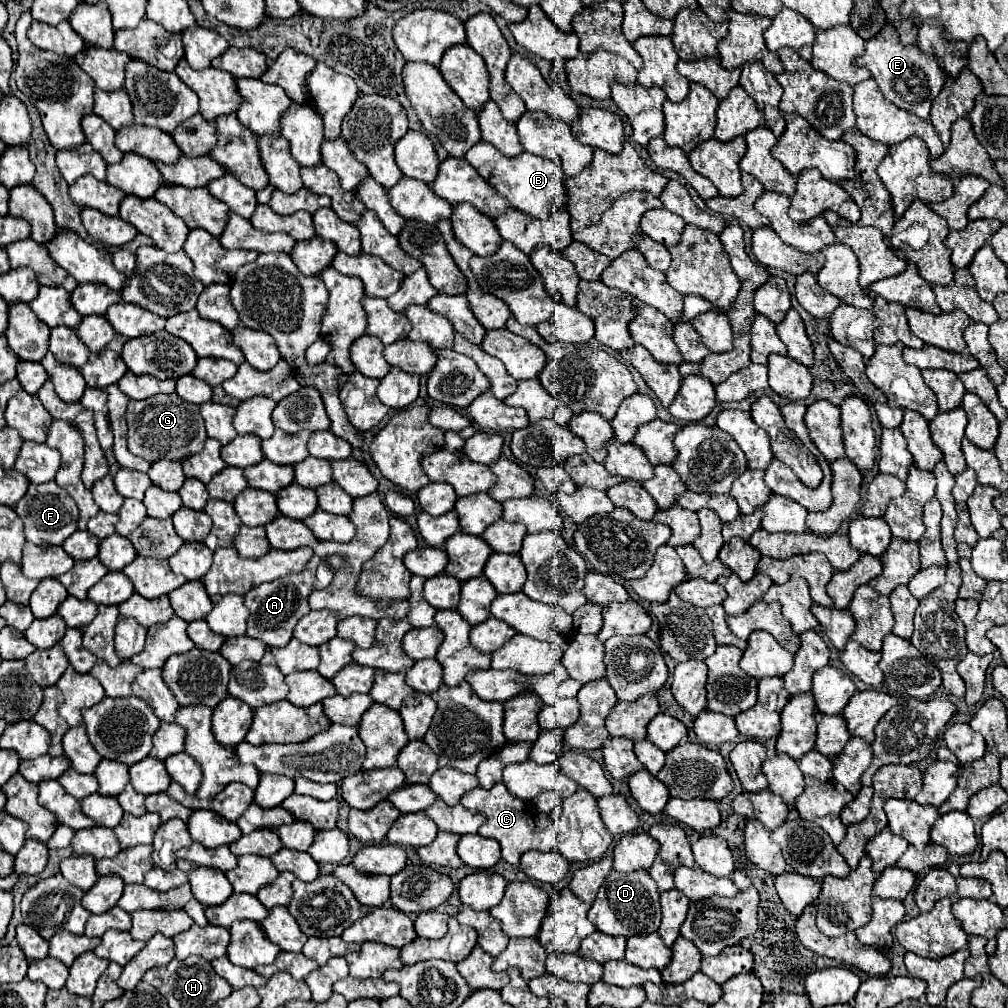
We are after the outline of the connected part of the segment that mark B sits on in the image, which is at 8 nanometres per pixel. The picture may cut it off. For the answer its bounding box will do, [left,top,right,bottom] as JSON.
[464,141,566,219]

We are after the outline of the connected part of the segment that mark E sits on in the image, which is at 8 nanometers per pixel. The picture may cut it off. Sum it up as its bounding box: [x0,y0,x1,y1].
[856,23,946,121]

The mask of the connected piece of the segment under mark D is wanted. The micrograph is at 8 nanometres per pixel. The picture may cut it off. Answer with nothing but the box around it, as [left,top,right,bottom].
[588,871,660,935]

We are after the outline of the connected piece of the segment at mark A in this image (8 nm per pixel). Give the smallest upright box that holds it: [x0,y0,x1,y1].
[244,555,322,647]

